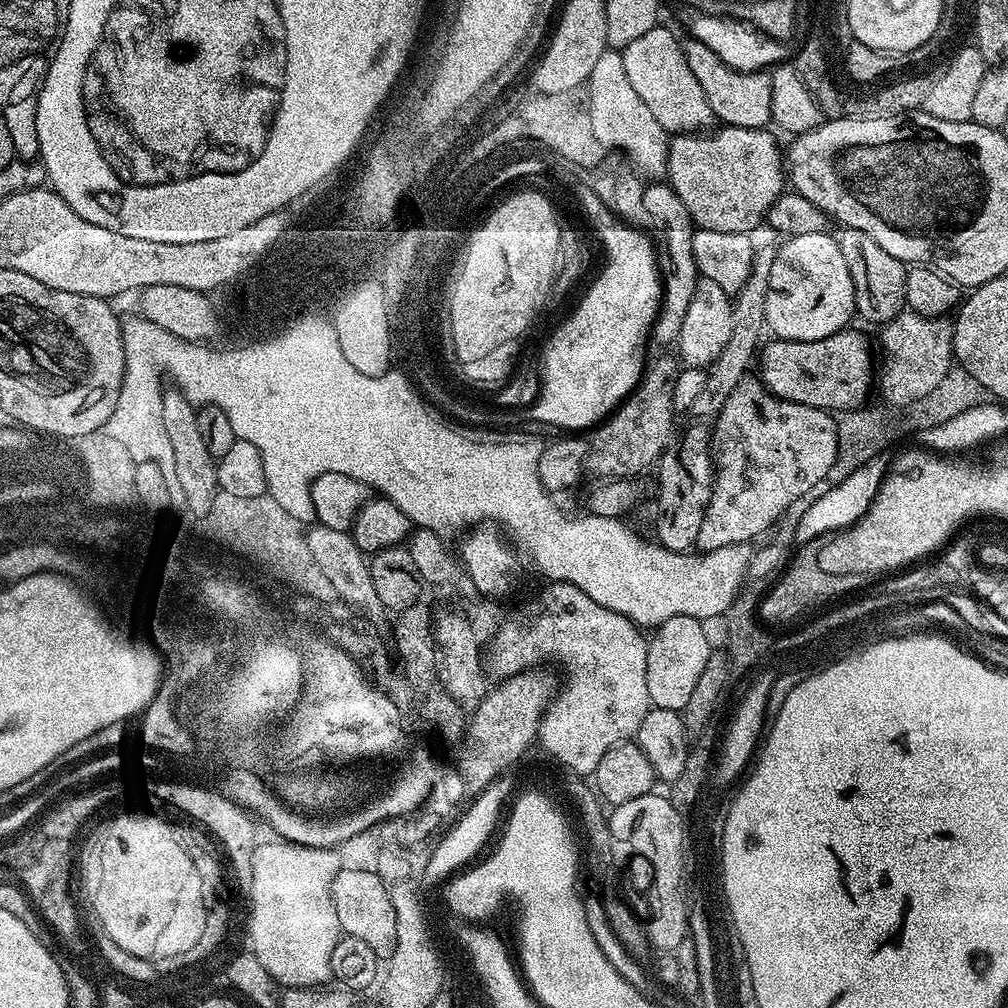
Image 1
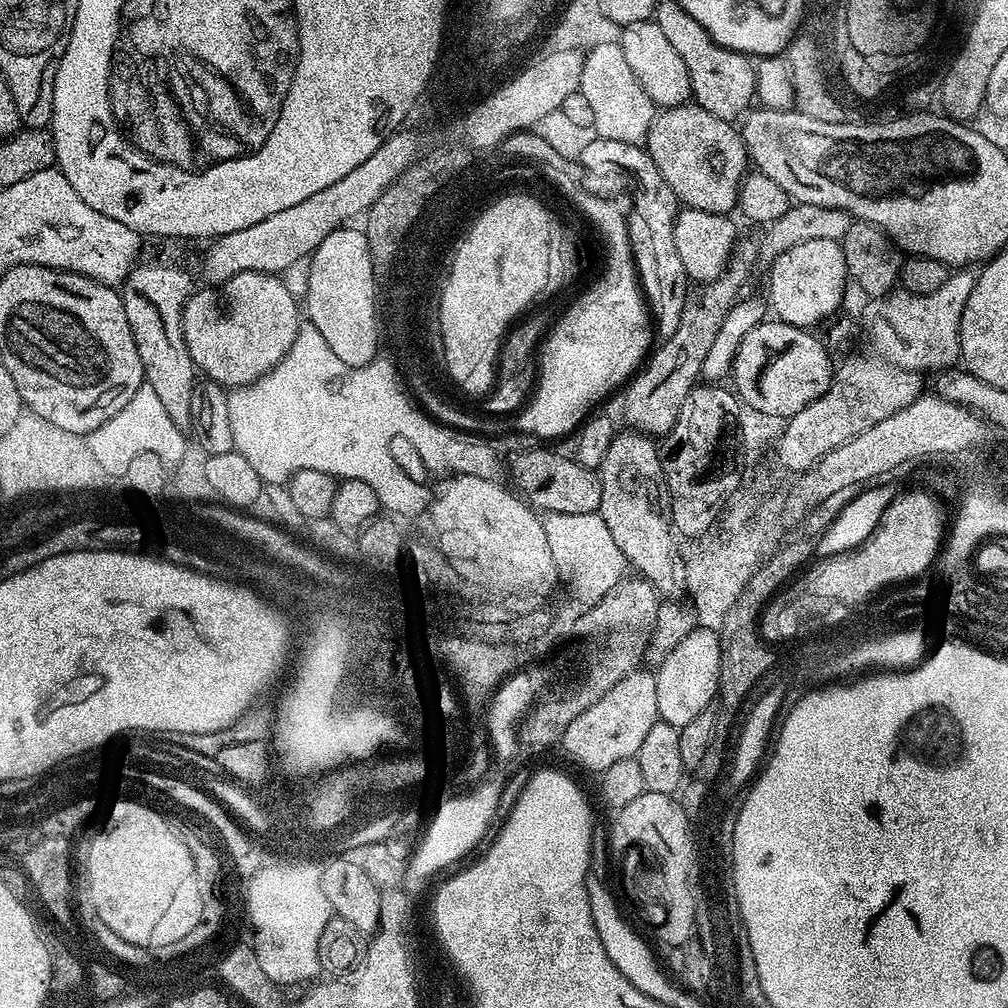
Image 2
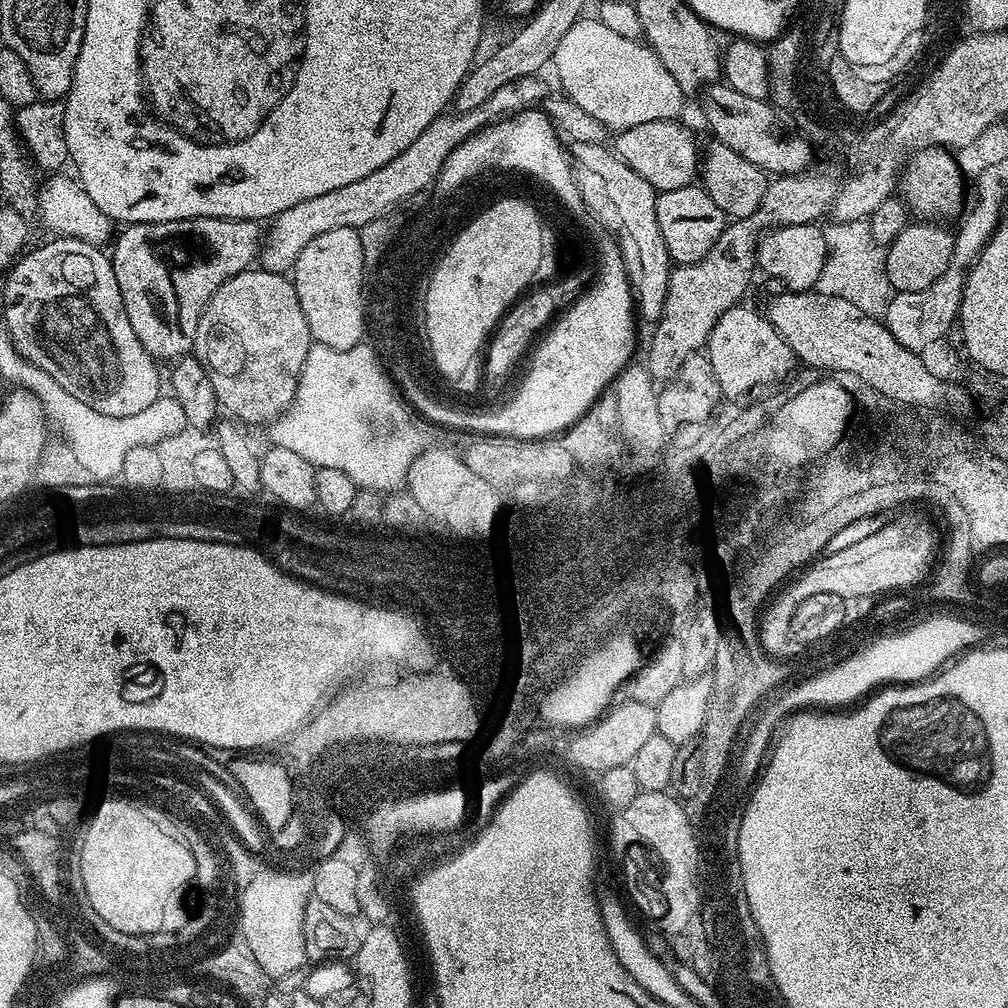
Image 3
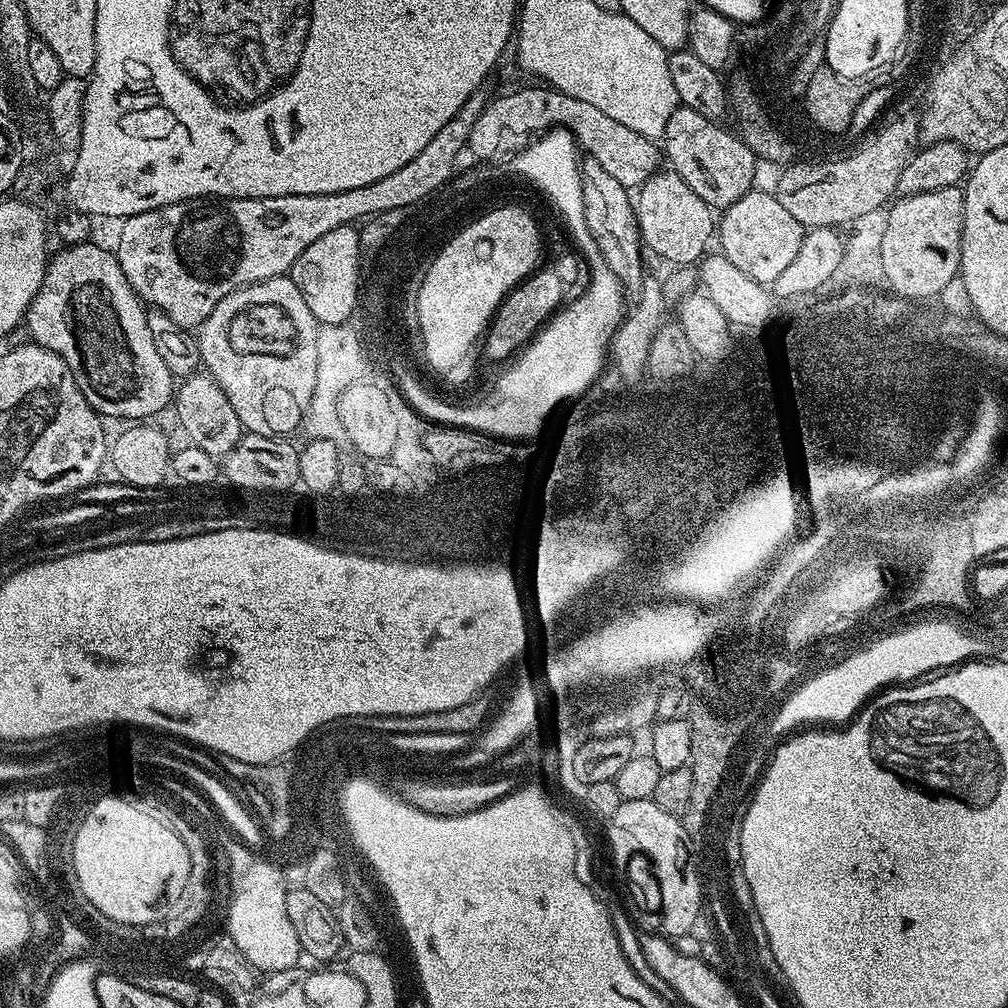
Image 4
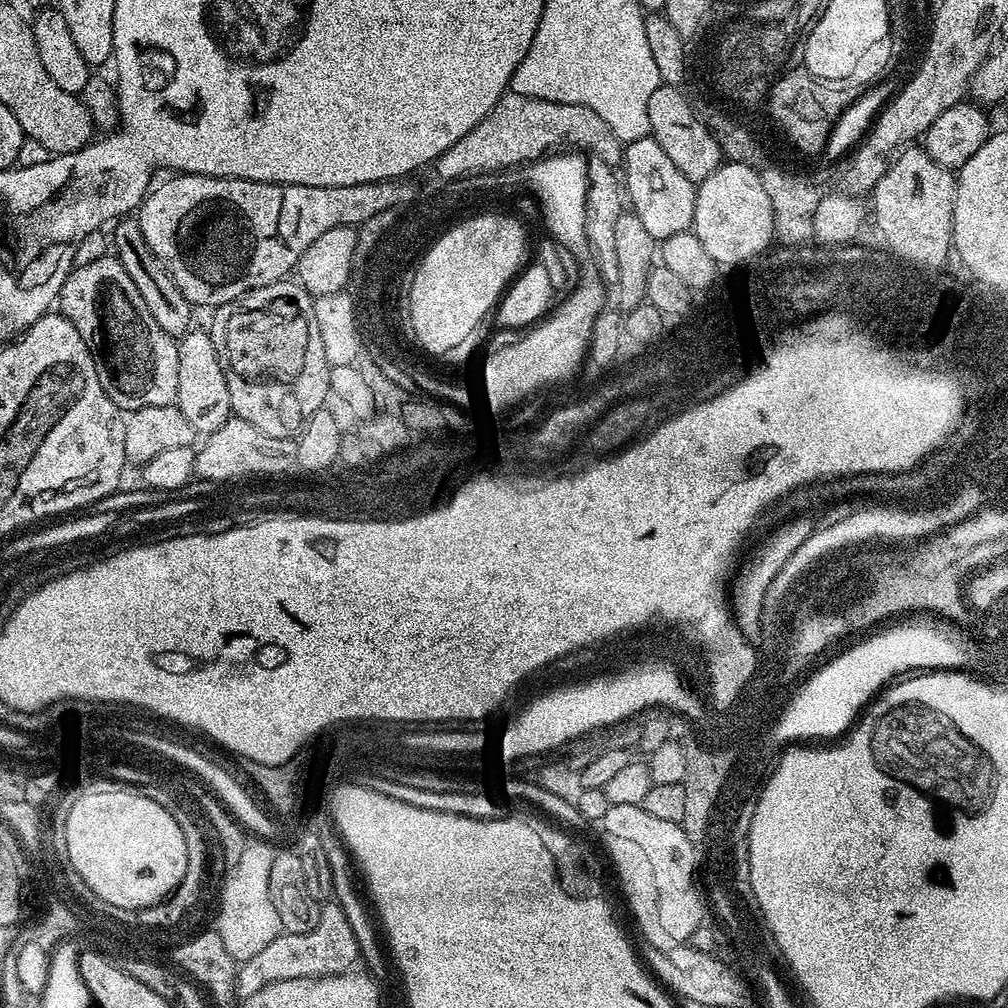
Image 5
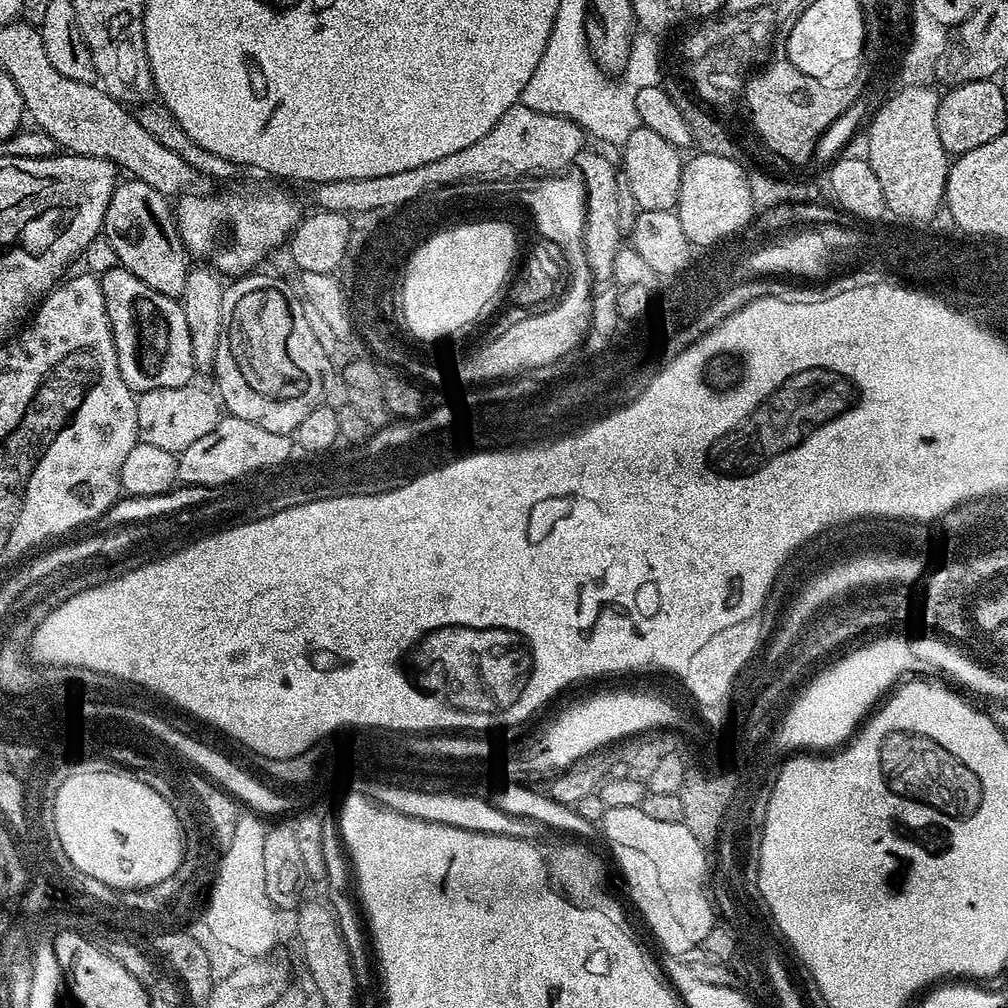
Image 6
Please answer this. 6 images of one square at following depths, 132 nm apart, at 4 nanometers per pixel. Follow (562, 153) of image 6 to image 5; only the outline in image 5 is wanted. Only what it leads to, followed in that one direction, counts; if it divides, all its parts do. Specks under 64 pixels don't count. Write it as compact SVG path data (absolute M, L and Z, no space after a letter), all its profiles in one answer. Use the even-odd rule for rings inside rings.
M509 90L470 134L458 138L450 150L436 159L434 169L444 182L500 174L517 166L530 165L549 155L550 150L583 150L613 166L622 160L622 143L594 110L585 105L526 98Z

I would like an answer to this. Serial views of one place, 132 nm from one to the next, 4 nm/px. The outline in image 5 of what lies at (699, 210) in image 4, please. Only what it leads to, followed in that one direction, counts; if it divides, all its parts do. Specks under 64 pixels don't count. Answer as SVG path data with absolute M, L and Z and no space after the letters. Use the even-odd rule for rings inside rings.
M651 135L626 144L622 152L623 168L622 184L626 189L627 203L654 241L663 242L674 234L682 234L692 228L697 185L686 178L674 162L670 162L666 150L662 150Z

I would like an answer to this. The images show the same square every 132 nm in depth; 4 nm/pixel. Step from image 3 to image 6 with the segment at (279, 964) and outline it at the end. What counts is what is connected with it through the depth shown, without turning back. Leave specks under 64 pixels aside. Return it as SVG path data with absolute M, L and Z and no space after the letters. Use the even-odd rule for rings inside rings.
M240 814L235 827L236 840L232 840L228 860L224 860L224 872L220 872L220 884L216 884L208 924L212 924L212 932L220 936L224 944L232 944L232 948L240 948L240 952L266 954L276 942L278 910L270 902L270 894L266 894L266 878L262 874L262 842L266 831L263 822L259 815Z

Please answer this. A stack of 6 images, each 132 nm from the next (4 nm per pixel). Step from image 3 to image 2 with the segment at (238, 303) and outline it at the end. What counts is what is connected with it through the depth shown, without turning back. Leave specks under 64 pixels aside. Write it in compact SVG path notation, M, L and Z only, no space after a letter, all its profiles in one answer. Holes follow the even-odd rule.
M243 272L232 276L219 286L204 286L204 289L193 291L182 314L182 330L190 358L197 369L215 384L224 385L225 389L244 388L255 380L263 378L267 372L290 350L297 333L302 327L302 312L296 309L296 300L292 292L283 284L279 275L271 272Z

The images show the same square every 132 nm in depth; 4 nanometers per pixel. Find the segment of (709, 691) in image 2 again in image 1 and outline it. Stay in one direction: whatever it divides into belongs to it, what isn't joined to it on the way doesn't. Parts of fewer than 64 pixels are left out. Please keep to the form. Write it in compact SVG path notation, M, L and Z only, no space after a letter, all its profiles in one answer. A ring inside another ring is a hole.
M675 616L651 633L646 654L646 690L651 707L683 713L690 694L714 647L705 625L689 616Z

